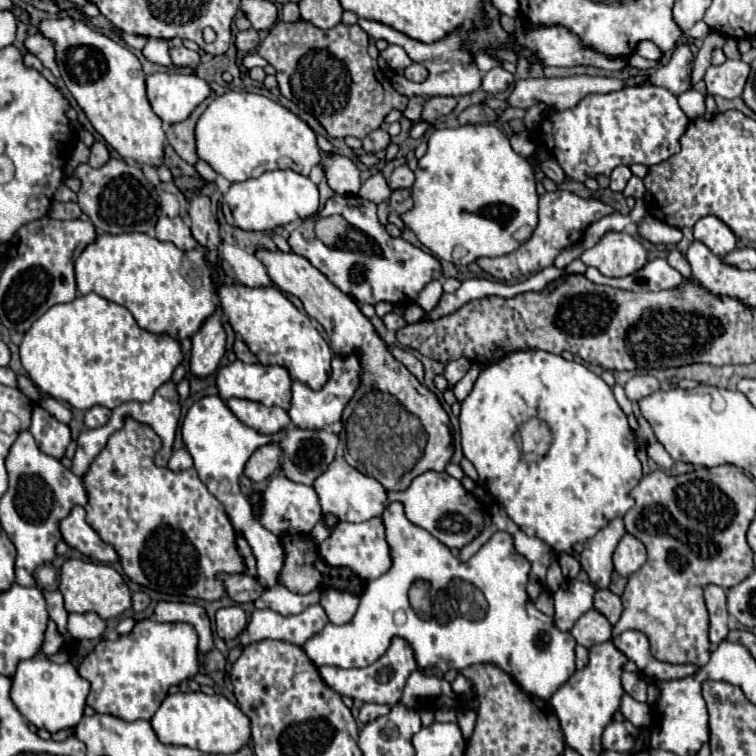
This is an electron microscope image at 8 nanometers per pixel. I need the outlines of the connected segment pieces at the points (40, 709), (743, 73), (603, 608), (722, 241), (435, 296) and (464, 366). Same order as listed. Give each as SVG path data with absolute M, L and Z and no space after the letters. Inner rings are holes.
M35 656L23 660L19 662L11 682L13 682L11 700L17 706L17 710L23 714L23 718L33 726L55 734L59 730L75 728L83 718L85 700L89 694L89 682L79 676L77 668L71 662L57 664L51 662L47 656Z
M727 60L721 66L709 66L703 80L707 84L707 94L737 98L743 94L747 76L749 76L749 64L741 60Z
M597 590L595 592L595 610L601 612L611 624L615 624L621 616L621 598L611 590Z
M703 216L695 226L693 226L695 240L707 244L717 256L727 256L731 250L735 250L735 234L727 224L723 224L717 216Z
M431 280L421 292L419 292L419 298L417 298L417 304L423 306L425 310L433 310L439 302L443 294L443 288L441 288L441 282L439 280Z
M457 358L457 360L451 360L451 362L445 366L443 376L447 378L449 386L453 388L453 386L469 372L469 368L471 368L471 362L469 362L467 358Z

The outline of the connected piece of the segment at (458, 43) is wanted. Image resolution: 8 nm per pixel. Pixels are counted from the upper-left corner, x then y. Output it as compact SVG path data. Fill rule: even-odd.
M359 18L359 26L369 36L373 36L375 40L383 38L389 44L397 44L397 46L405 48L405 52L409 54L409 58L413 62L417 62L417 64L421 64L421 66L427 68L429 76L423 82L419 82L419 84L415 84L415 82L408 80L403 75L395 73L391 81L393 88L399 94L403 94L407 98L411 98L411 96L423 96L423 98L427 98L427 96L463 96L463 94L471 94L471 92L475 92L475 90L481 88L481 78L483 76L481 76L481 72L479 72L479 68L475 64L475 54L473 54L471 42L469 42L469 38L467 38L467 34L463 30L453 30L447 36L443 36L441 40L435 40L435 42L427 44L427 42L413 40L407 34L403 34L403 32L399 32L399 30L387 26L387 24L383 24L383 22Z

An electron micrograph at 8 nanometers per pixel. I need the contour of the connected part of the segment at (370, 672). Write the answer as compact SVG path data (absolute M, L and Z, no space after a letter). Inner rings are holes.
M393 638L389 650L367 668L343 670L335 666L321 666L319 674L325 680L325 684L333 688L335 692L339 692L341 696L349 696L349 698L357 698L357 700L373 702L373 704L397 704L401 700L401 692L407 678L415 670L417 670L417 662L415 662L415 654L411 646L403 638Z

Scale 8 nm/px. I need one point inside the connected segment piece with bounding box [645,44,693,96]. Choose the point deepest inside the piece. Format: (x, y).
(676, 75)

